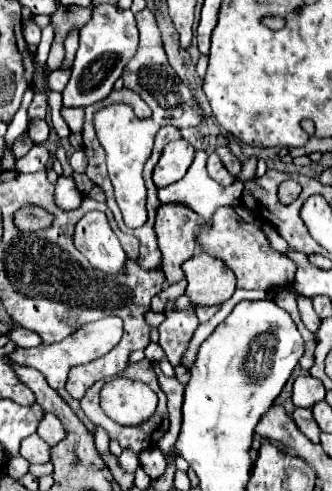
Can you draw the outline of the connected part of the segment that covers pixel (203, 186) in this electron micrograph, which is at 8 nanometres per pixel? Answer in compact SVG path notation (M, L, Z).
M198 150L194 162L190 164L186 176L170 186L158 188L160 202L182 202L190 206L202 222L208 222L216 208L226 204L240 204L244 182L234 182L232 186L220 186L206 171L208 154Z

